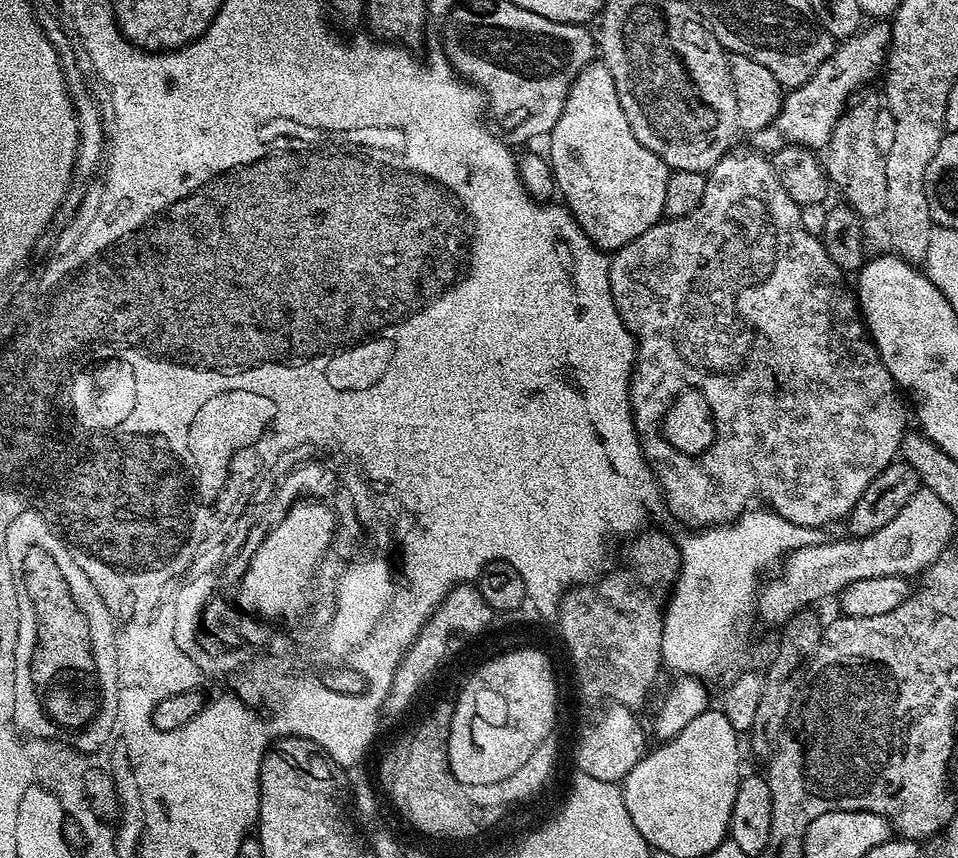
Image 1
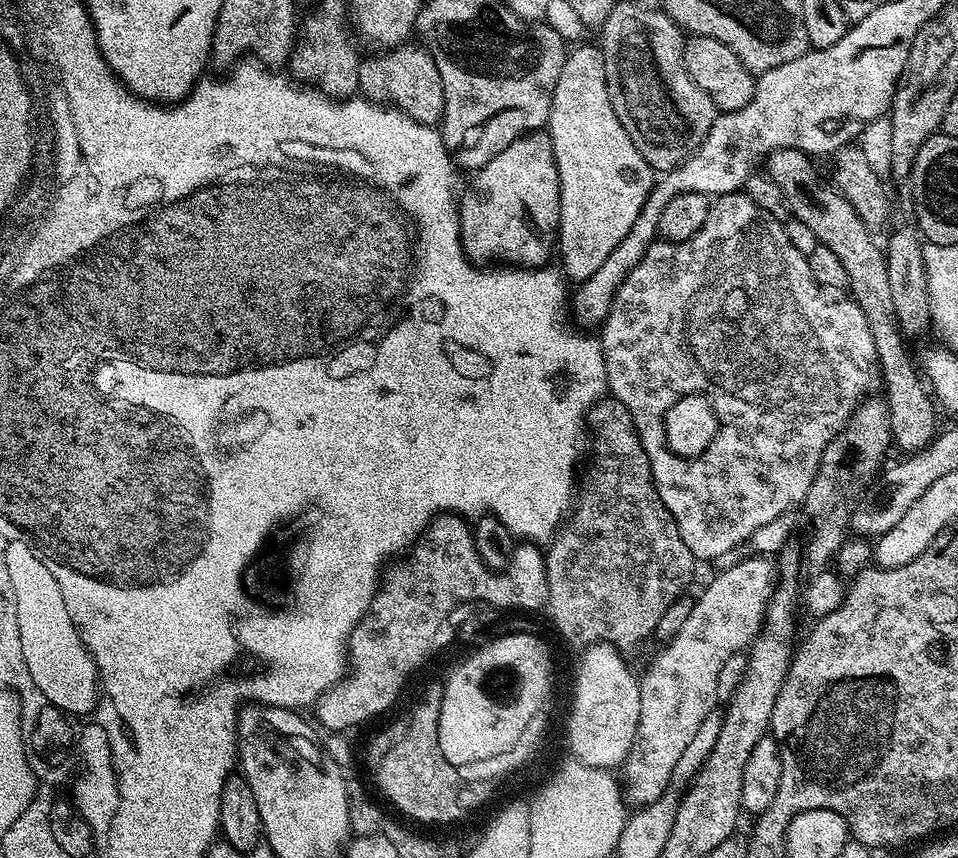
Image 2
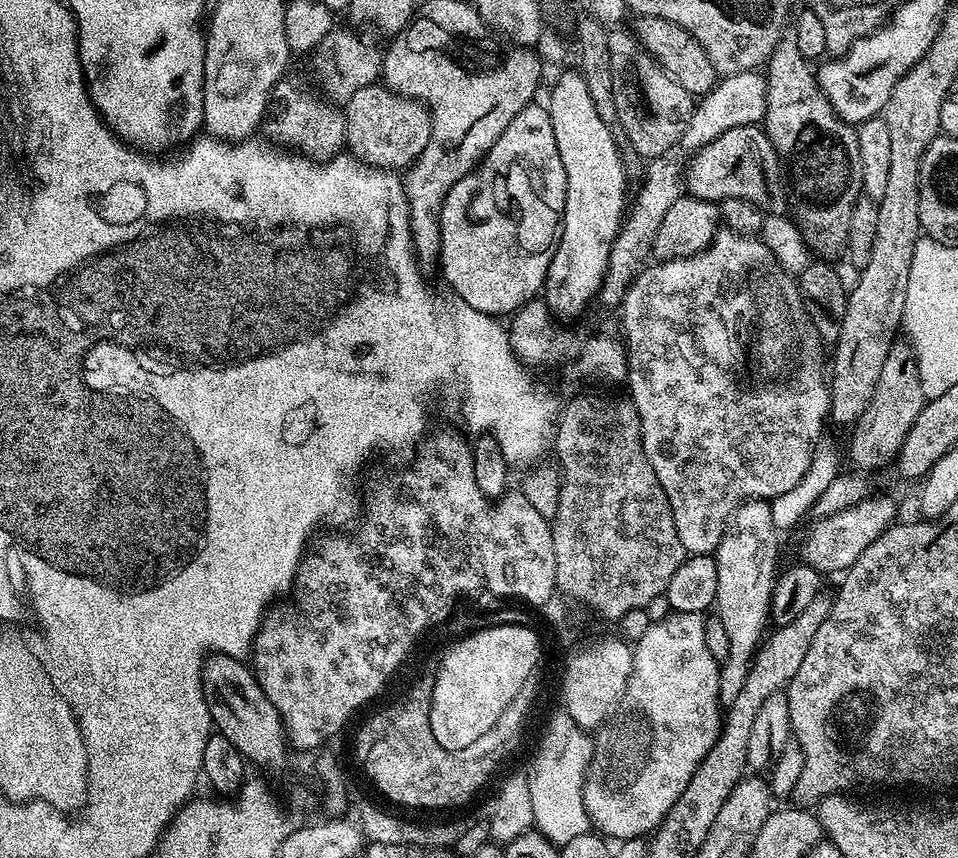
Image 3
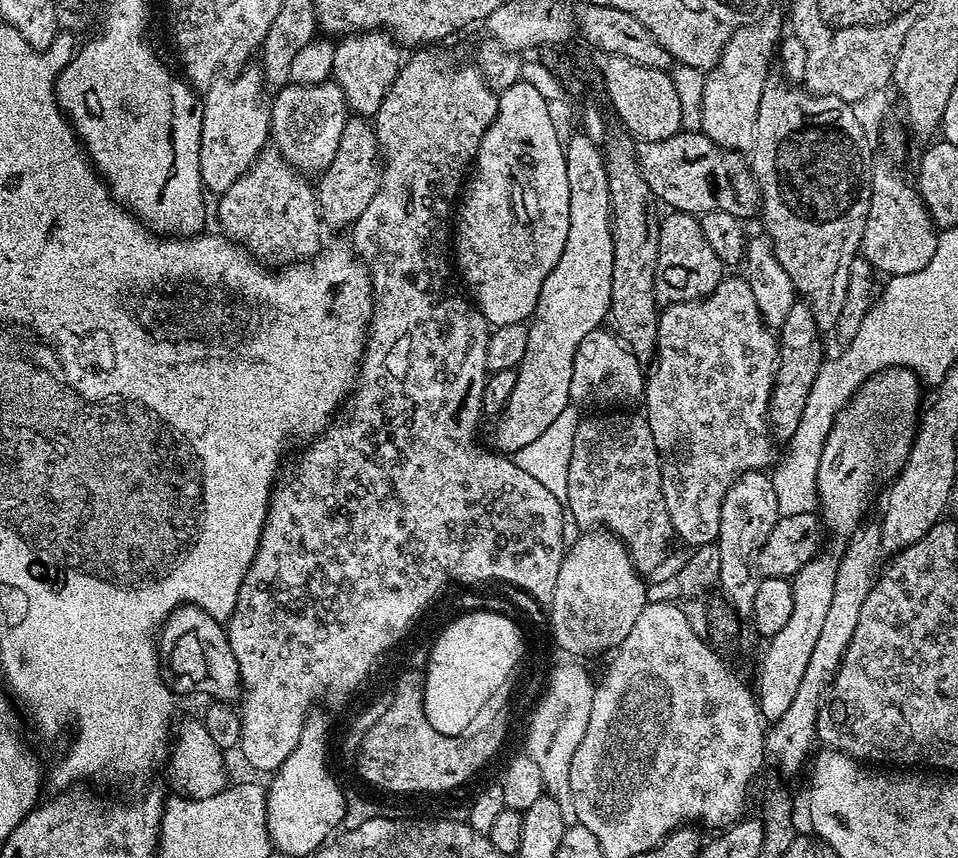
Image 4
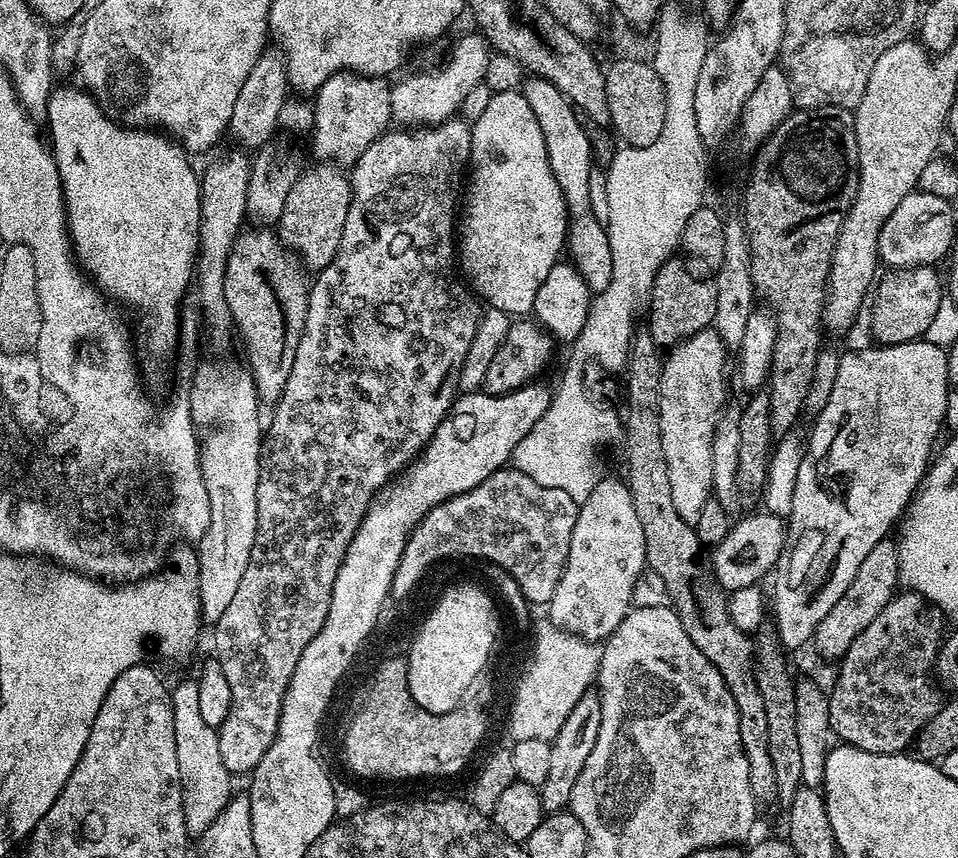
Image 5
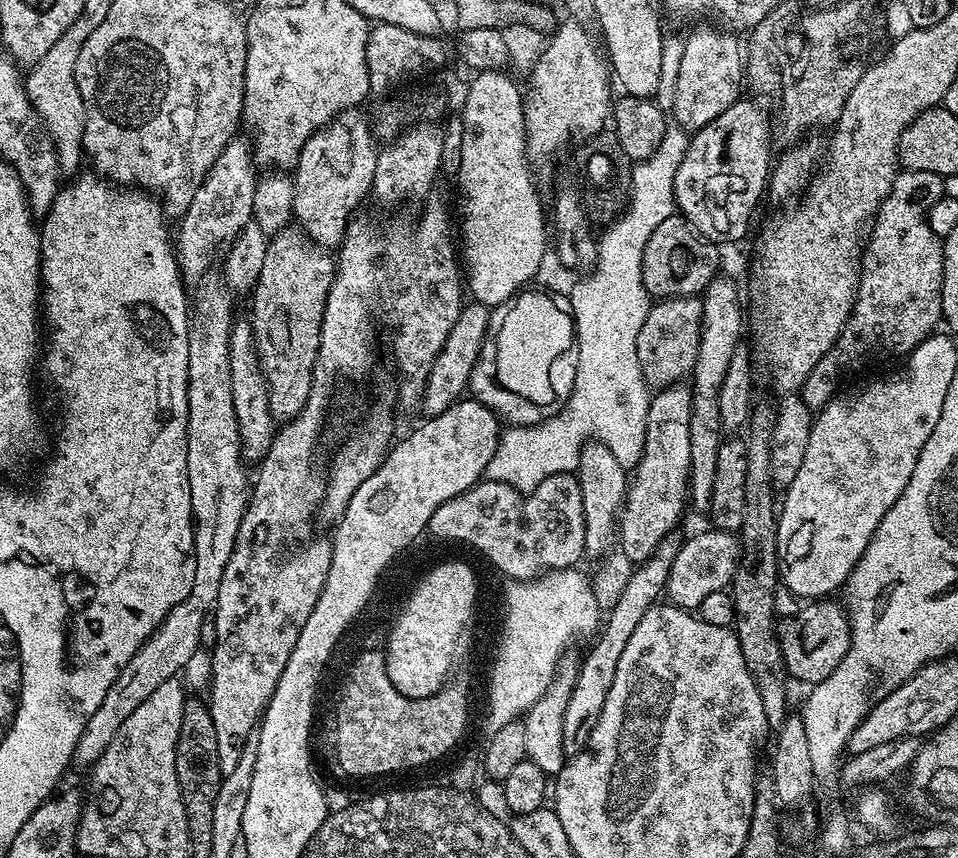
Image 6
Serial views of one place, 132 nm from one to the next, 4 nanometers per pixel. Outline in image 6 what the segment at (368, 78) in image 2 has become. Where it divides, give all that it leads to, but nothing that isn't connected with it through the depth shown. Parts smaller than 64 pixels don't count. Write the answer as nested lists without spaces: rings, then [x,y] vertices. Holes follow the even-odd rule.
[[[289,226],[268,241],[266,262],[258,274],[252,300],[251,343],[269,388],[269,408],[276,422],[292,420],[306,406],[318,358],[326,298],[334,282],[336,261],[329,249],[315,244],[299,226]]]

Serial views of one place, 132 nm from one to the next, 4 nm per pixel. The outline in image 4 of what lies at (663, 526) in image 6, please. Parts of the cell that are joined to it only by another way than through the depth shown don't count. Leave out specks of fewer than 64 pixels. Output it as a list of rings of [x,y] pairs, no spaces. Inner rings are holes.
[[[725,275],[720,285],[712,293],[705,296],[703,300],[691,300],[685,304],[669,304],[661,311],[658,322],[658,342],[656,343],[656,354],[654,365],[656,369],[647,377],[644,385],[642,404],[645,404],[648,425],[654,434],[654,446],[660,455],[660,473],[662,474],[662,488],[669,500],[668,513],[672,523],[672,531],[677,537],[680,536],[689,546],[697,546],[710,543],[717,539],[719,530],[719,519],[721,517],[722,502],[726,498],[726,492],[732,483],[746,471],[768,470],[777,463],[777,445],[774,437],[768,430],[768,403],[772,388],[776,385],[776,371],[780,361],[780,345],[773,329],[769,328],[760,317],[758,306],[754,302],[754,290],[750,290],[747,279],[743,275]]]

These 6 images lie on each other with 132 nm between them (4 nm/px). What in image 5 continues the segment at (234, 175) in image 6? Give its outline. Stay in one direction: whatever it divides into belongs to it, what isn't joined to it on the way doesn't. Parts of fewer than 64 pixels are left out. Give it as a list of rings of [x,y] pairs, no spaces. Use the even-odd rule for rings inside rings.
[[[266,50],[254,62],[254,70],[250,70],[246,82],[234,102],[234,114],[230,114],[228,132],[237,140],[244,150],[259,150],[273,139],[272,135],[280,128],[279,115],[284,101],[289,99],[288,71],[284,65],[284,57],[279,51]]]

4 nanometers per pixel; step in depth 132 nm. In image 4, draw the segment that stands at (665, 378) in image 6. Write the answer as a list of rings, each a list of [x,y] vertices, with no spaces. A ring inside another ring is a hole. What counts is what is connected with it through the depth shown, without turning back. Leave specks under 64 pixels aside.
[[[669,211],[661,219],[660,233],[658,234],[658,270],[654,274],[654,290],[656,291],[657,305],[685,304],[691,300],[703,300],[720,285],[726,275],[726,265],[714,254],[710,242],[706,242],[706,234],[702,234],[699,219],[691,212]]]

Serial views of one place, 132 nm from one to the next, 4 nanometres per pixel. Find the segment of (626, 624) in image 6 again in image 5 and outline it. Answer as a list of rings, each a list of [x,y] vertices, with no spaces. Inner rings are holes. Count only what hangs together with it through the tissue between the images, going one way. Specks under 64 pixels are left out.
[[[589,690],[586,694],[582,694],[582,698],[578,698],[578,706],[570,710],[570,718],[566,718],[562,730],[550,742],[552,749],[546,782],[538,785],[540,802],[545,813],[563,812],[571,805],[574,782],[578,782],[578,774],[582,774],[582,766],[586,766],[590,750],[594,750],[594,742],[598,742],[600,727],[602,727],[602,702],[595,691]]]

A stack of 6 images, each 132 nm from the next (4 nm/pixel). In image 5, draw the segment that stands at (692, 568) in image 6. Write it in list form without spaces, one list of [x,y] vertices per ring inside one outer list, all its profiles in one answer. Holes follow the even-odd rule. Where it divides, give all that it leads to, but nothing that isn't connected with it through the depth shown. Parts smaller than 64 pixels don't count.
[[[763,510],[753,516],[744,516],[733,523],[722,542],[711,549],[710,571],[725,593],[742,590],[742,586],[760,584],[763,576],[773,571],[784,555],[786,543],[786,520]]]

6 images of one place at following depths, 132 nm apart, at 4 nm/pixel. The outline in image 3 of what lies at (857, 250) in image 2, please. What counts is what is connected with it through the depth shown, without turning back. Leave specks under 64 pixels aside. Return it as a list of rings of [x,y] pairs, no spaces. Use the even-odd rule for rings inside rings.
[[[755,124],[734,126],[726,134],[718,134],[714,142],[702,146],[683,169],[686,192],[703,200],[719,202],[726,198],[742,198],[754,202],[769,216],[782,216],[789,211],[790,196],[782,175],[780,156],[774,150],[763,127]]]

